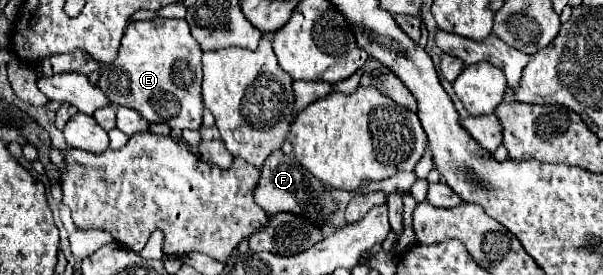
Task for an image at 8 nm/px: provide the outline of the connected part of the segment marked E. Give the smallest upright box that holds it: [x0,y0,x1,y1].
[98,19,202,131]

